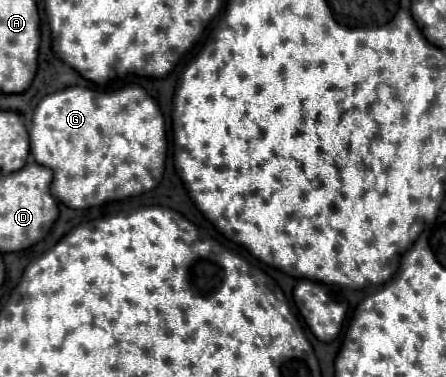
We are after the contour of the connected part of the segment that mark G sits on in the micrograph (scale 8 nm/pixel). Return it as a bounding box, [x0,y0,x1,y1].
[31,84,167,208]

